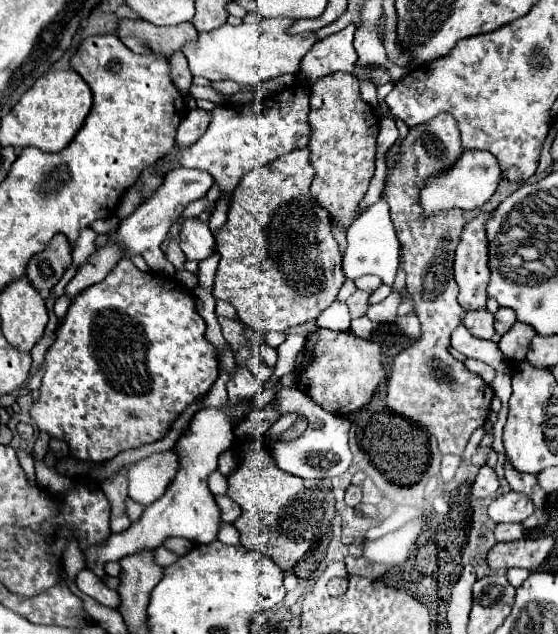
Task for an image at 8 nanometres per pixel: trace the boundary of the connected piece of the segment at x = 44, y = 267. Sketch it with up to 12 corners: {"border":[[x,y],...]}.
{"border":[[57,233],[27,265],[35,289],[47,295],[71,265],[69,241]]}

